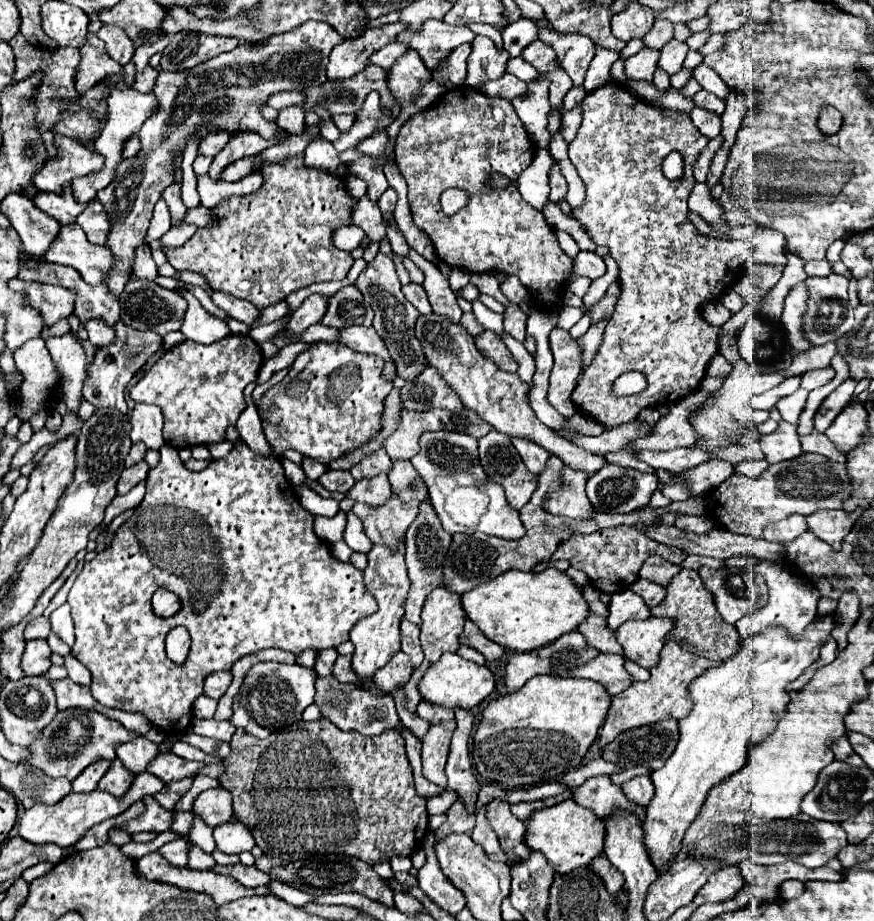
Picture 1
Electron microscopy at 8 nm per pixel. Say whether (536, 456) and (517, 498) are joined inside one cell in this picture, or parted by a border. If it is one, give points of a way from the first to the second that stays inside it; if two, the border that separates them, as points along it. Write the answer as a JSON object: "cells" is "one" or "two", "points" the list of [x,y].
{"cells":"two","points":[[511,438],[512,445],[516,447],[524,465],[530,470],[532,475],[537,476]]}

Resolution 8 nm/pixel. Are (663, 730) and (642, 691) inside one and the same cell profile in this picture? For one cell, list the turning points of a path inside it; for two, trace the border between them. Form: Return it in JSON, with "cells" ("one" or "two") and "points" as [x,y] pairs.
{"cells":"two","points":[[601,748],[604,748],[604,745],[611,743],[620,733],[627,732],[627,730],[666,719],[679,720]]}

